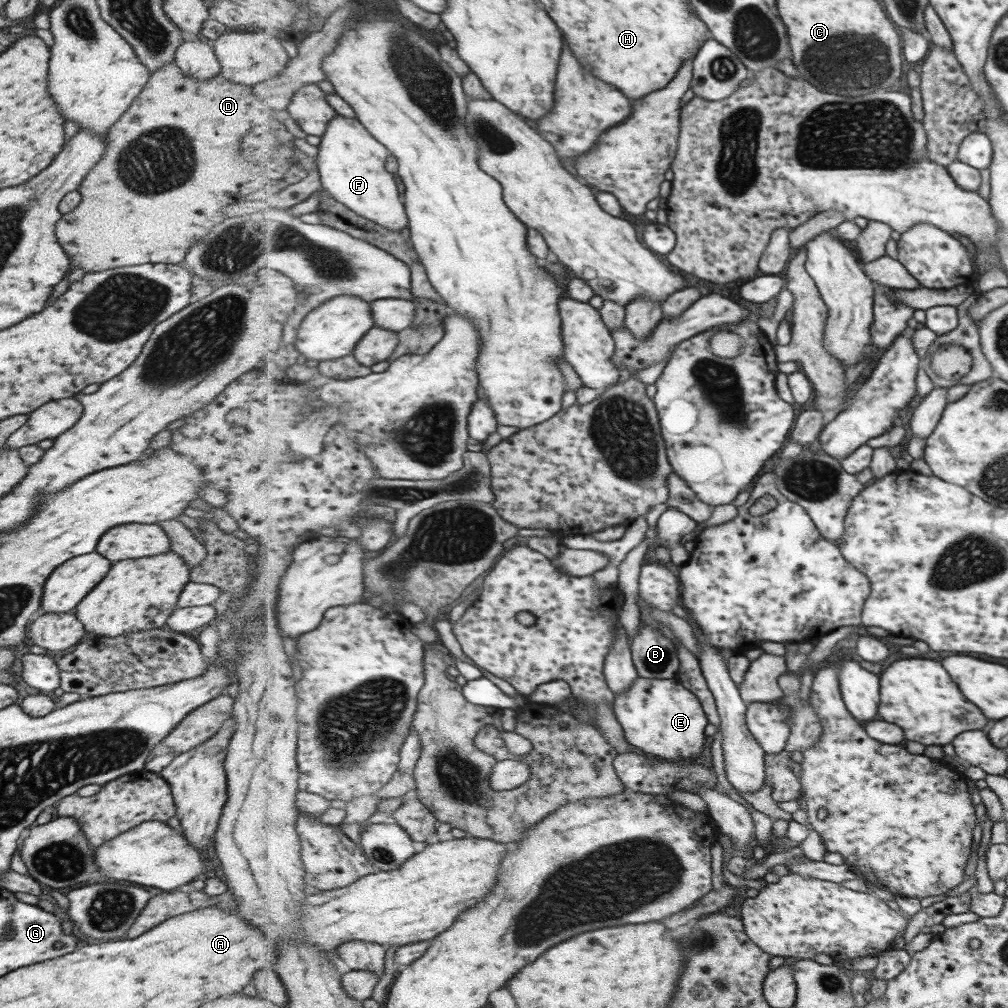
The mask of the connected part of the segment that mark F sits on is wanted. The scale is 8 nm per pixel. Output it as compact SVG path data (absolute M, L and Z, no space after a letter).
M338 114L329 121L321 137L315 162L320 171L322 187L339 202L385 228L400 231L409 224L409 220L396 176L385 168L390 156L387 146L383 146L364 124L356 118Z

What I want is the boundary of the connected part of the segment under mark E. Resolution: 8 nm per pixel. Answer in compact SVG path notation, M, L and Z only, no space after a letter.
M640 676L627 692L616 695L613 707L623 726L624 736L633 746L669 762L691 762L701 758L701 752L705 750L705 728L710 724L709 718L699 697L683 686L677 678L661 680Z

